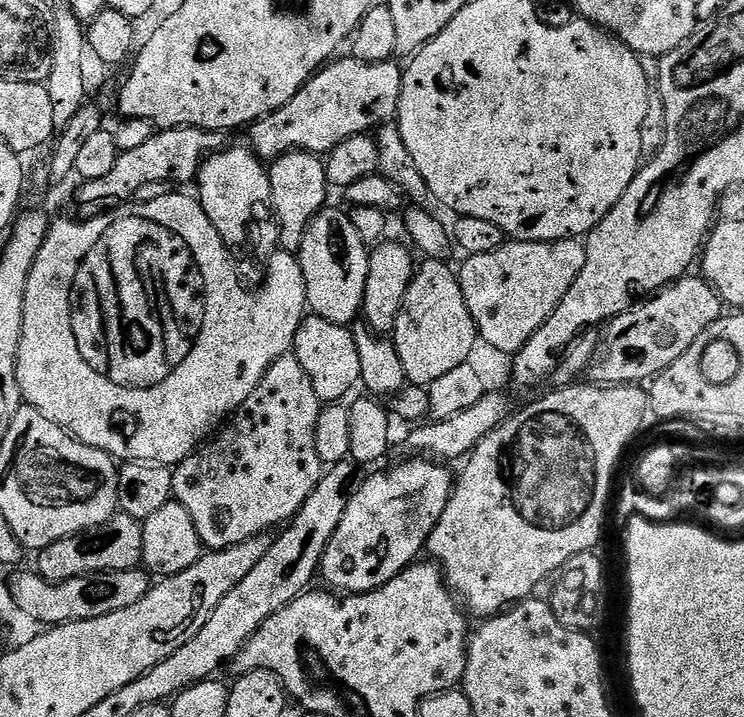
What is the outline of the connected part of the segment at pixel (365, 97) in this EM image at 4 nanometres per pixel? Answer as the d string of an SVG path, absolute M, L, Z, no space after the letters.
M336 58L325 64L311 80L303 84L298 94L294 94L294 98L290 98L290 102L286 102L286 106L263 116L251 125L250 147L261 160L271 162L293 150L327 154L333 152L342 142L346 142L346 138L371 133L377 126L389 123L397 115L400 106L400 87L404 81L401 65L396 65L392 60L371 64L351 58L340 59Z

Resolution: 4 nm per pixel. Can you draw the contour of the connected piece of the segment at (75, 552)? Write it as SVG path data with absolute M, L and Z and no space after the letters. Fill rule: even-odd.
M117 511L106 523L76 536L67 536L50 546L46 546L34 564L35 571L40 573L51 584L57 584L70 578L89 576L95 572L121 572L141 567L144 558L144 530L141 521Z

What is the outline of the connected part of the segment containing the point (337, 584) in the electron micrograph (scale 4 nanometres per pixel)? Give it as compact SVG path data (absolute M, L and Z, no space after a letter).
M408 459L412 460L390 469L385 476L376 472L369 480L367 477L354 498L350 498L350 506L346 506L346 514L342 514L342 522L338 522L338 530L334 530L324 557L320 560L318 576L329 584L329 589L340 594L373 592L386 586L386 582L393 580L402 570L417 563L419 556L416 555L425 551L430 534L434 526L438 526L438 518L442 518L442 510L446 510L446 502L452 496L454 476L444 469L447 467L431 459Z

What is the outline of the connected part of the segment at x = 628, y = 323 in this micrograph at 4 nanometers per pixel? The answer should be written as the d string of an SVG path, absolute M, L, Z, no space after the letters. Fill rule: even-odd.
M685 275L675 284L669 284L667 288L655 293L651 298L640 302L645 302L645 304L637 303L610 321L607 325L608 333L602 336L602 347L598 354L593 356L592 363L586 369L587 379L591 383L607 386L609 384L640 384L651 381L662 370L669 368L678 358L682 358L682 354L686 354L686 350L697 347L696 339L703 332L707 333L711 329L712 323L720 319L722 301L720 295L713 290L707 280L699 275L696 275L697 277L692 275Z

